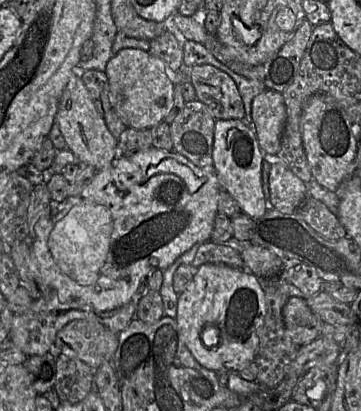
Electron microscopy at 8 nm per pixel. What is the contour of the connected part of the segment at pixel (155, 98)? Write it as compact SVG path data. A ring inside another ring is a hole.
M124 48L108 61L105 73L110 102L128 128L151 129L165 120L174 103L174 82L161 58L141 49Z

